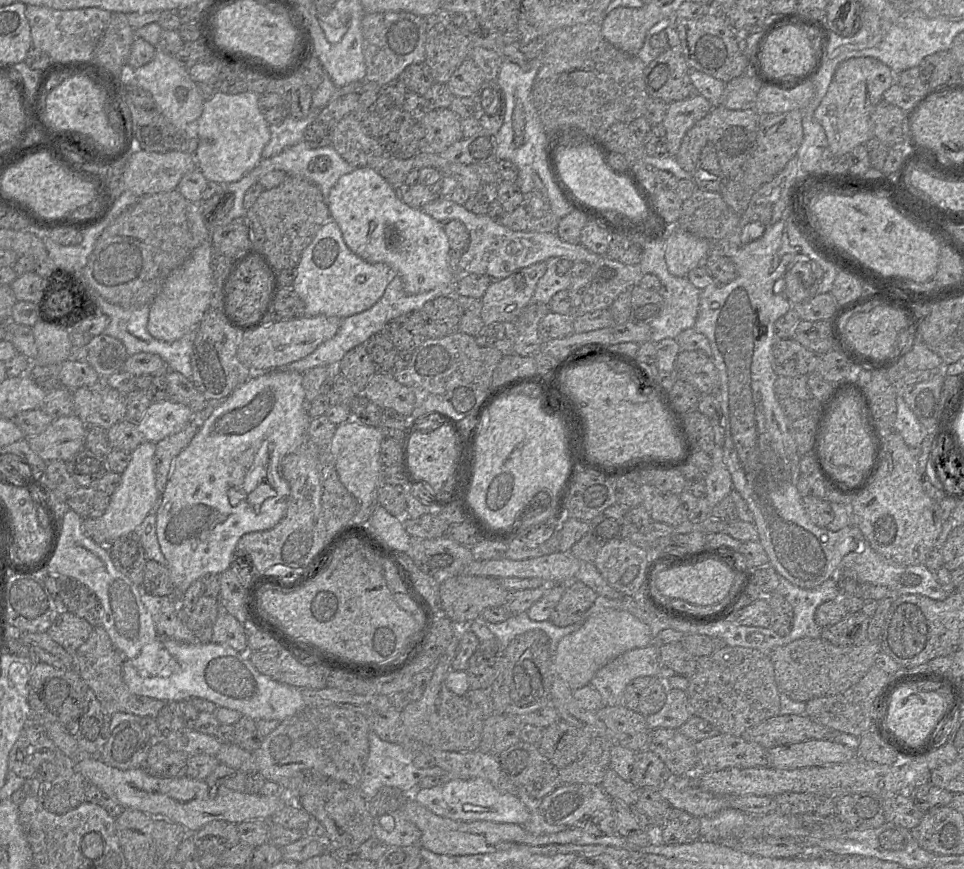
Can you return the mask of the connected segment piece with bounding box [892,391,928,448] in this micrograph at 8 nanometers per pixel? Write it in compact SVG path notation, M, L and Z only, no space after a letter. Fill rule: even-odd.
M899 391L896 398L896 419L892 430L897 431L904 442L912 448L920 448L928 434L926 427L920 423L911 411Z

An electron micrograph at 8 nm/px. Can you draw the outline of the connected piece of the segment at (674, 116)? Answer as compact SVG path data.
M696 93L684 100L668 104L662 122L666 133L668 155L675 156L687 131L705 117L713 106L702 95Z

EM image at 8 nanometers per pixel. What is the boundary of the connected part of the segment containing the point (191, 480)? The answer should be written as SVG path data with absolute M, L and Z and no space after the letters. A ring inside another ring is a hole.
M287 370L254 372L246 382L238 386L227 398L214 406L211 414L203 422L188 446L175 458L174 467L171 469L166 487L160 497L160 506L156 514L156 528L160 548L167 560L167 568L177 592L184 593L194 581L199 580L205 574L222 574L231 567L237 550L237 543L244 534L272 529L284 517L288 506L290 487L281 475L281 461L308 439L310 418L307 414L303 374Z

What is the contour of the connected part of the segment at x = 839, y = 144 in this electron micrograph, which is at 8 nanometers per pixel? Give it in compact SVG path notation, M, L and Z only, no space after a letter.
M872 57L850 58L839 64L827 93L814 116L823 127L828 148L836 156L847 155L855 147L865 145L872 137L870 117L884 92L896 81L893 71Z

